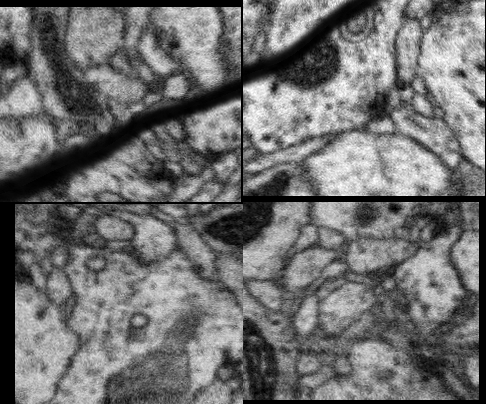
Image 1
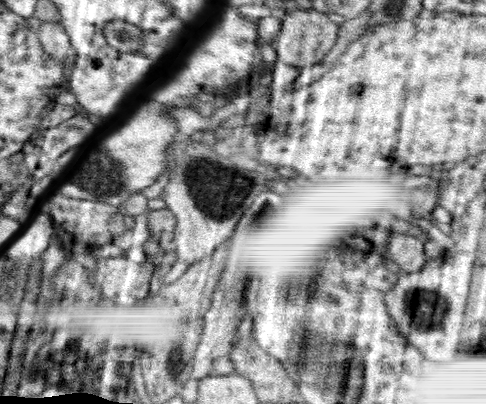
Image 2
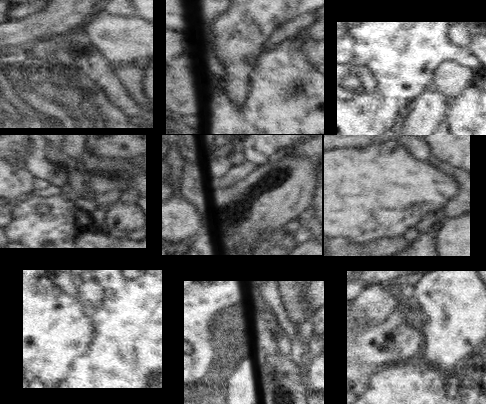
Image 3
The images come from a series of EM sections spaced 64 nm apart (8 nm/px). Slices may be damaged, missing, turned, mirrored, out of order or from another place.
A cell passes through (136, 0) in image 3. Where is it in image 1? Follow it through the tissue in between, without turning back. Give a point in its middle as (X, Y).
(156, 59)

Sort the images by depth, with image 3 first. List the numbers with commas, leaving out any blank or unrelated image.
3, 1, 2

